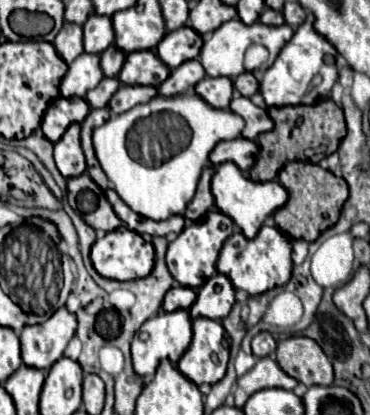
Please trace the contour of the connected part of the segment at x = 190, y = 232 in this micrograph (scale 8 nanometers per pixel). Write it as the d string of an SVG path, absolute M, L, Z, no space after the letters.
M212 210L208 212L208 216L188 224L174 242L170 242L168 246L168 254L166 254L166 264L170 274L182 284L182 286L190 286L190 288L200 288L208 278L212 278L216 274L216 260L218 260L218 252L224 244L224 240L232 234L234 230L234 222L232 218L224 216L220 210Z

